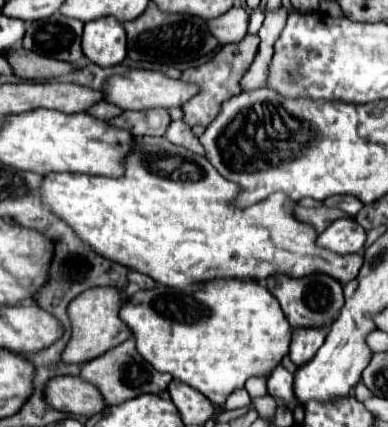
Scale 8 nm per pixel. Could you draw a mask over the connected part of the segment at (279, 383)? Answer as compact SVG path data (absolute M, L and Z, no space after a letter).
M278 365L270 377L268 377L268 393L272 397L280 397L284 399L286 403L294 403L294 391L292 391L292 373L284 367L284 365Z

